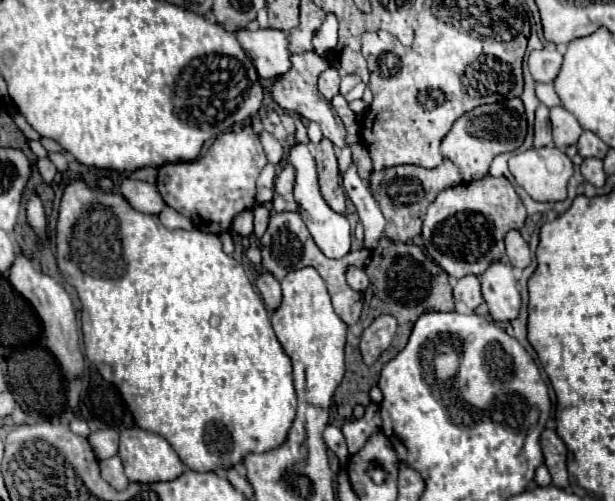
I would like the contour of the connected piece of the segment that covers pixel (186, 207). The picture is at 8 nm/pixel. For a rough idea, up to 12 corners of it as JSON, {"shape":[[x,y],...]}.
{"shape":[[246,125],[204,157],[158,169],[162,199],[228,233],[268,163]]}

